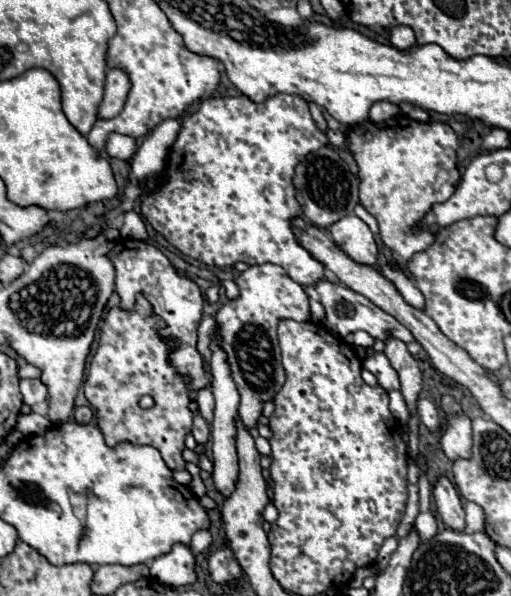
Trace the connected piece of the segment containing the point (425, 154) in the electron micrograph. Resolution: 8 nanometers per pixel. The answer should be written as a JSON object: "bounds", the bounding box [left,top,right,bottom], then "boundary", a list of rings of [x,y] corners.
{"bounds":[348,118,460,276],"boundary":[[[400,118],[400,122],[390,124],[374,124],[368,120],[352,126],[348,140],[360,174],[360,204],[376,218],[384,244],[392,248],[392,258],[410,276],[406,264],[412,254],[426,250],[434,242],[434,232],[416,228],[416,222],[432,204],[448,200],[454,194],[454,182],[460,180],[456,168],[458,138],[444,122]]]}

